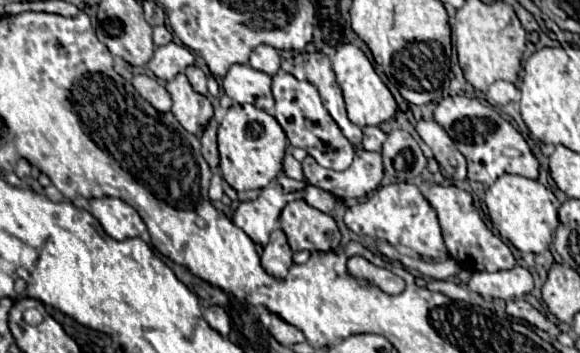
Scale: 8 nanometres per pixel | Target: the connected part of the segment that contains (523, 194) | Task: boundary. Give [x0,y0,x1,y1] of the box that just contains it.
[485,174,559,254]

